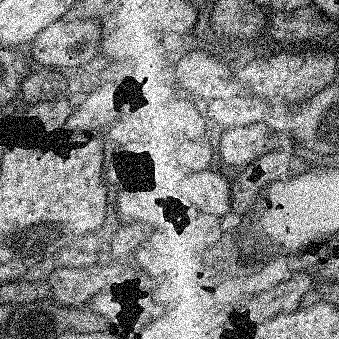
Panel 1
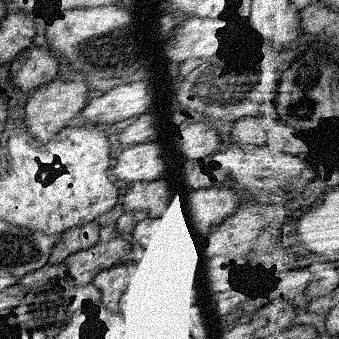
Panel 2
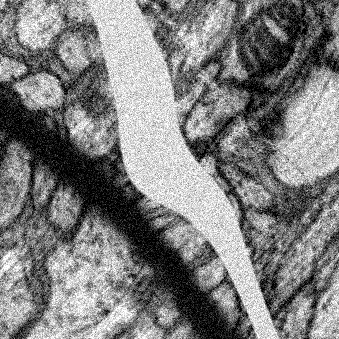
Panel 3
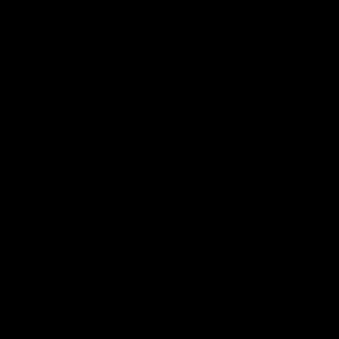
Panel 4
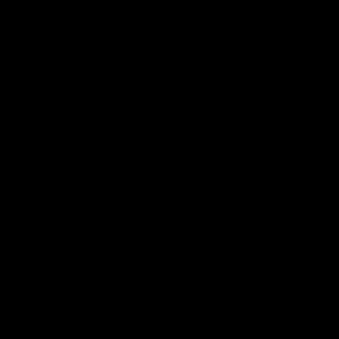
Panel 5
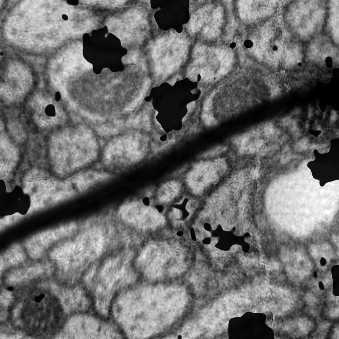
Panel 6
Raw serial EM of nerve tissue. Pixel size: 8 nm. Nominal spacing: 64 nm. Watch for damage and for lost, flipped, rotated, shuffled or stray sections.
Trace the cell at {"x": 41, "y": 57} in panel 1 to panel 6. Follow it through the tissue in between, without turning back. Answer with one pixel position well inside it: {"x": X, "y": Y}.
{"x": 92, "y": 83}

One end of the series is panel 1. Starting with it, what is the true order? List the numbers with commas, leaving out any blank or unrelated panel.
1, 3, 6, 2

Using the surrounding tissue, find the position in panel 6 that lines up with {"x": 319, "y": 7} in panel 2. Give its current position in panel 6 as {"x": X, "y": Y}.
{"x": 328, "y": 32}

